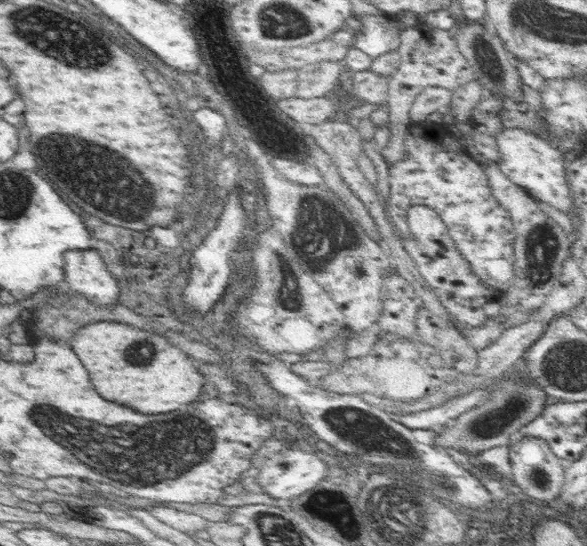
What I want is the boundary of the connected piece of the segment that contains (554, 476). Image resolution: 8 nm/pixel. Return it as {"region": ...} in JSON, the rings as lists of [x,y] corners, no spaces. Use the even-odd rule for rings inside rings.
{"region":[[[523,436],[515,446],[510,446],[510,469],[515,476],[515,483],[535,501],[547,502],[561,497],[564,485],[564,469],[559,464],[559,458],[551,451],[549,444],[541,438]]]}

